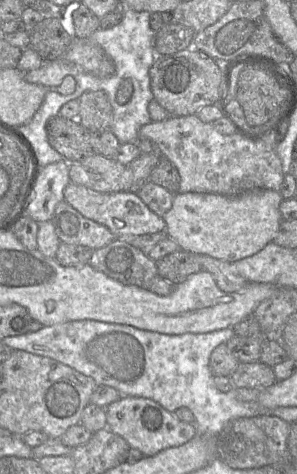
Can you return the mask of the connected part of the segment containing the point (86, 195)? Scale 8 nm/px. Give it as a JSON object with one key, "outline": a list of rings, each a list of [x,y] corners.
{"outline":[[[69,183],[65,187],[63,195],[64,201],[80,214],[106,226],[116,238],[156,233],[164,231],[166,227],[164,218],[153,213],[134,192],[98,192],[82,185]]]}

